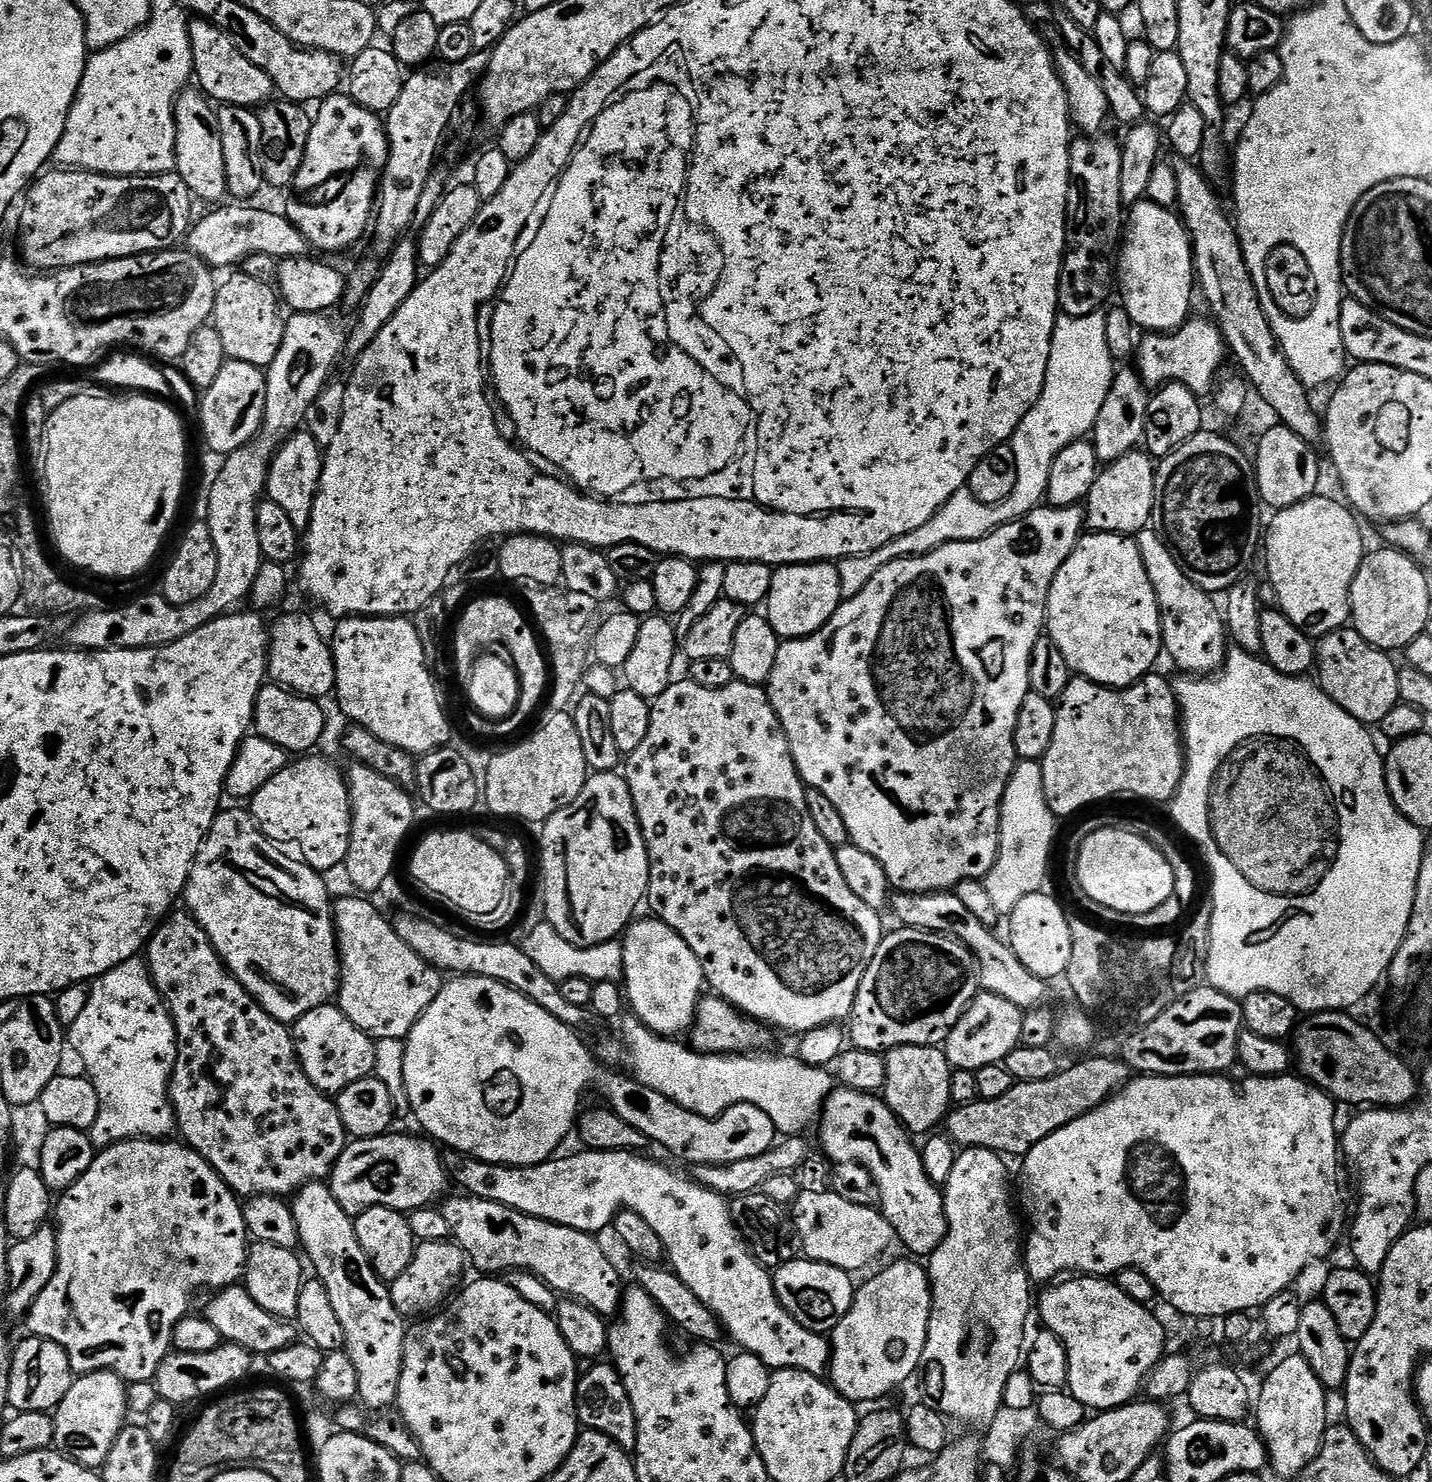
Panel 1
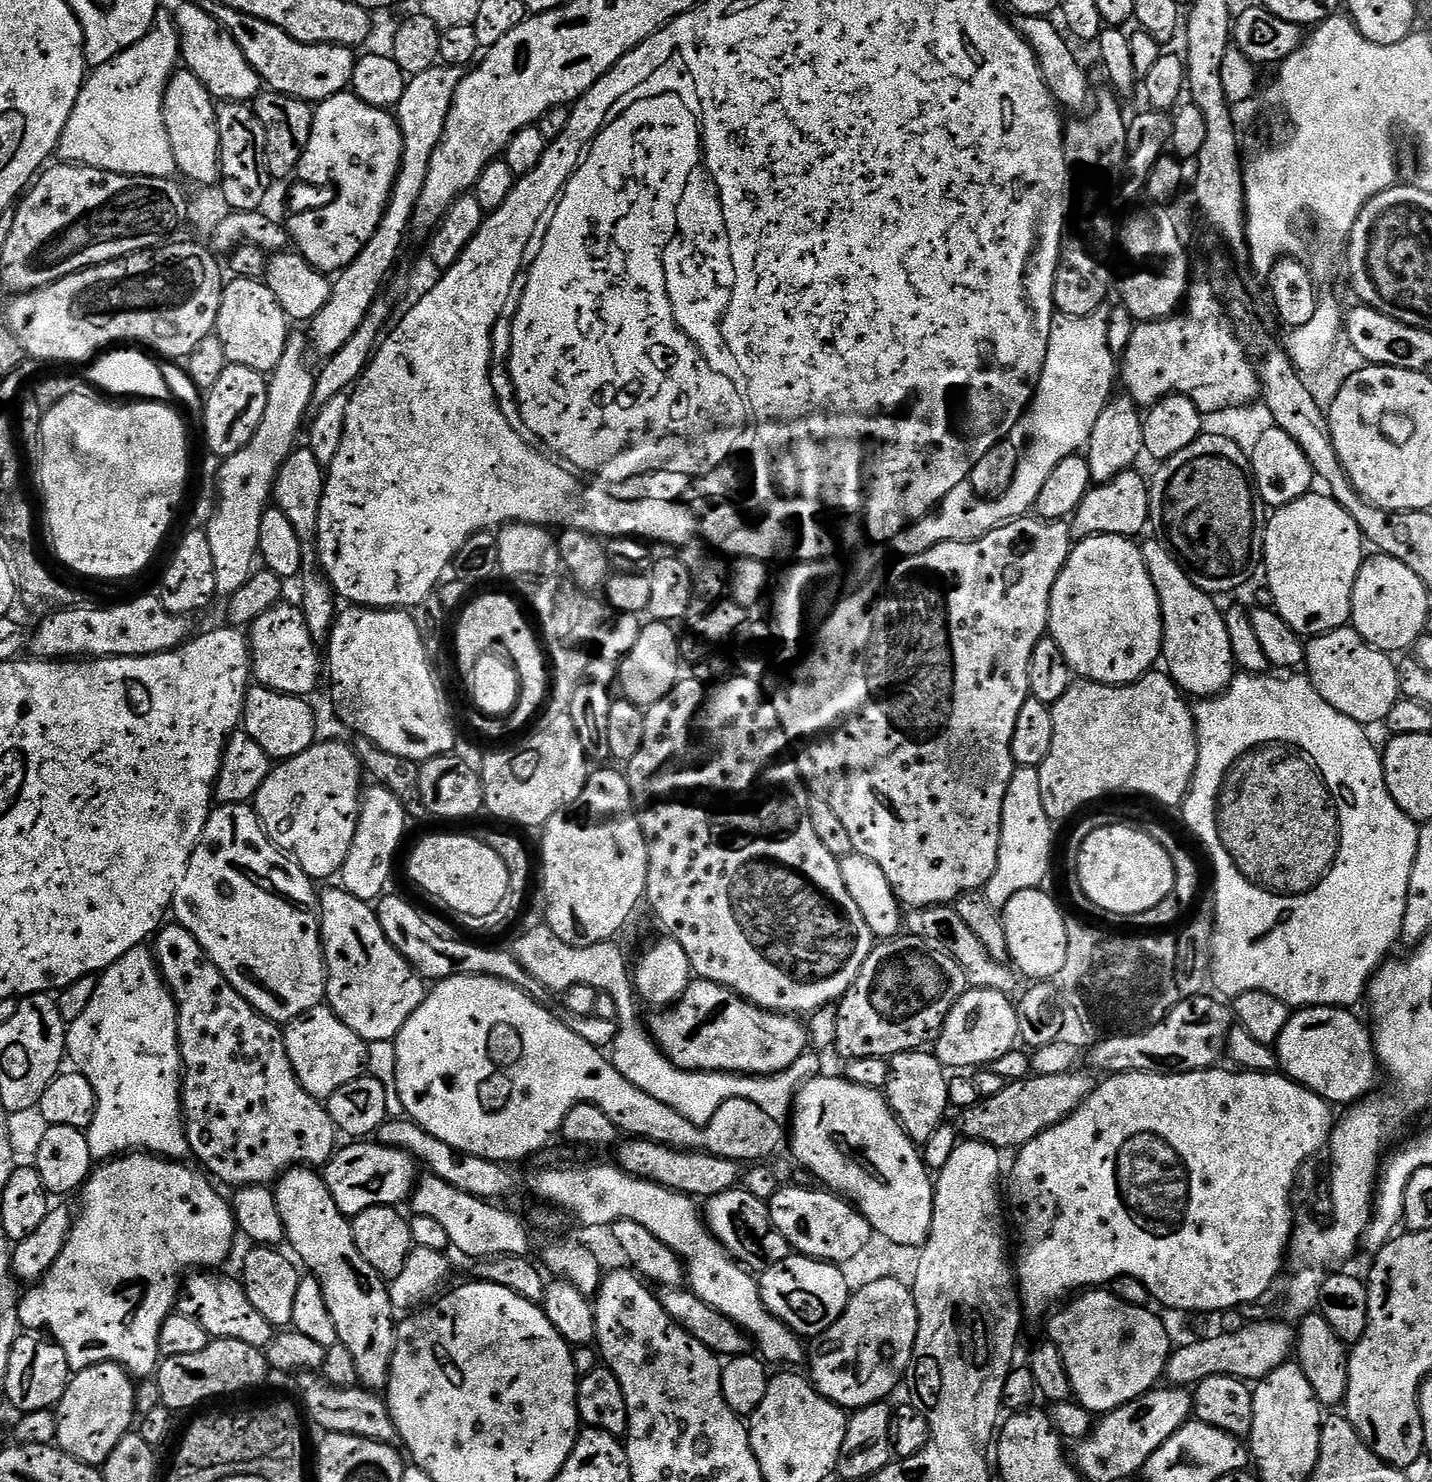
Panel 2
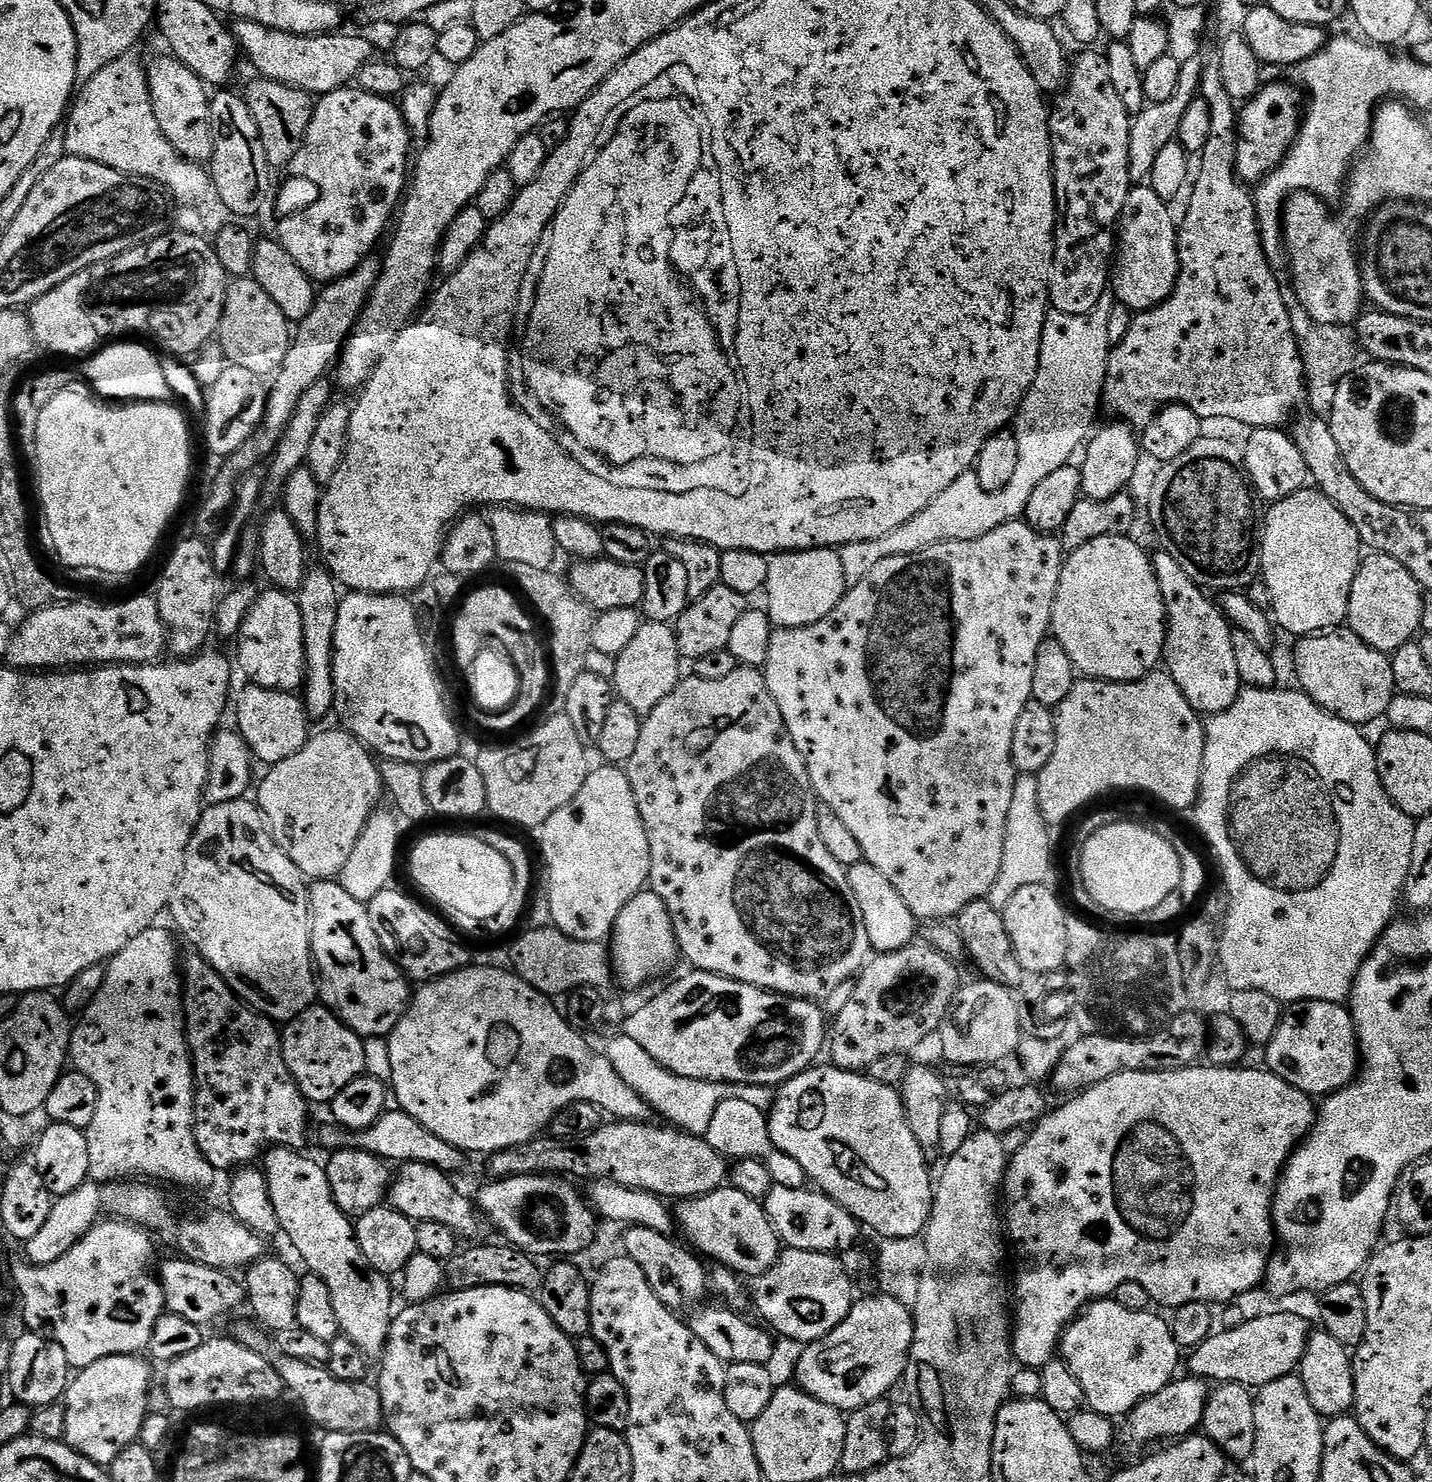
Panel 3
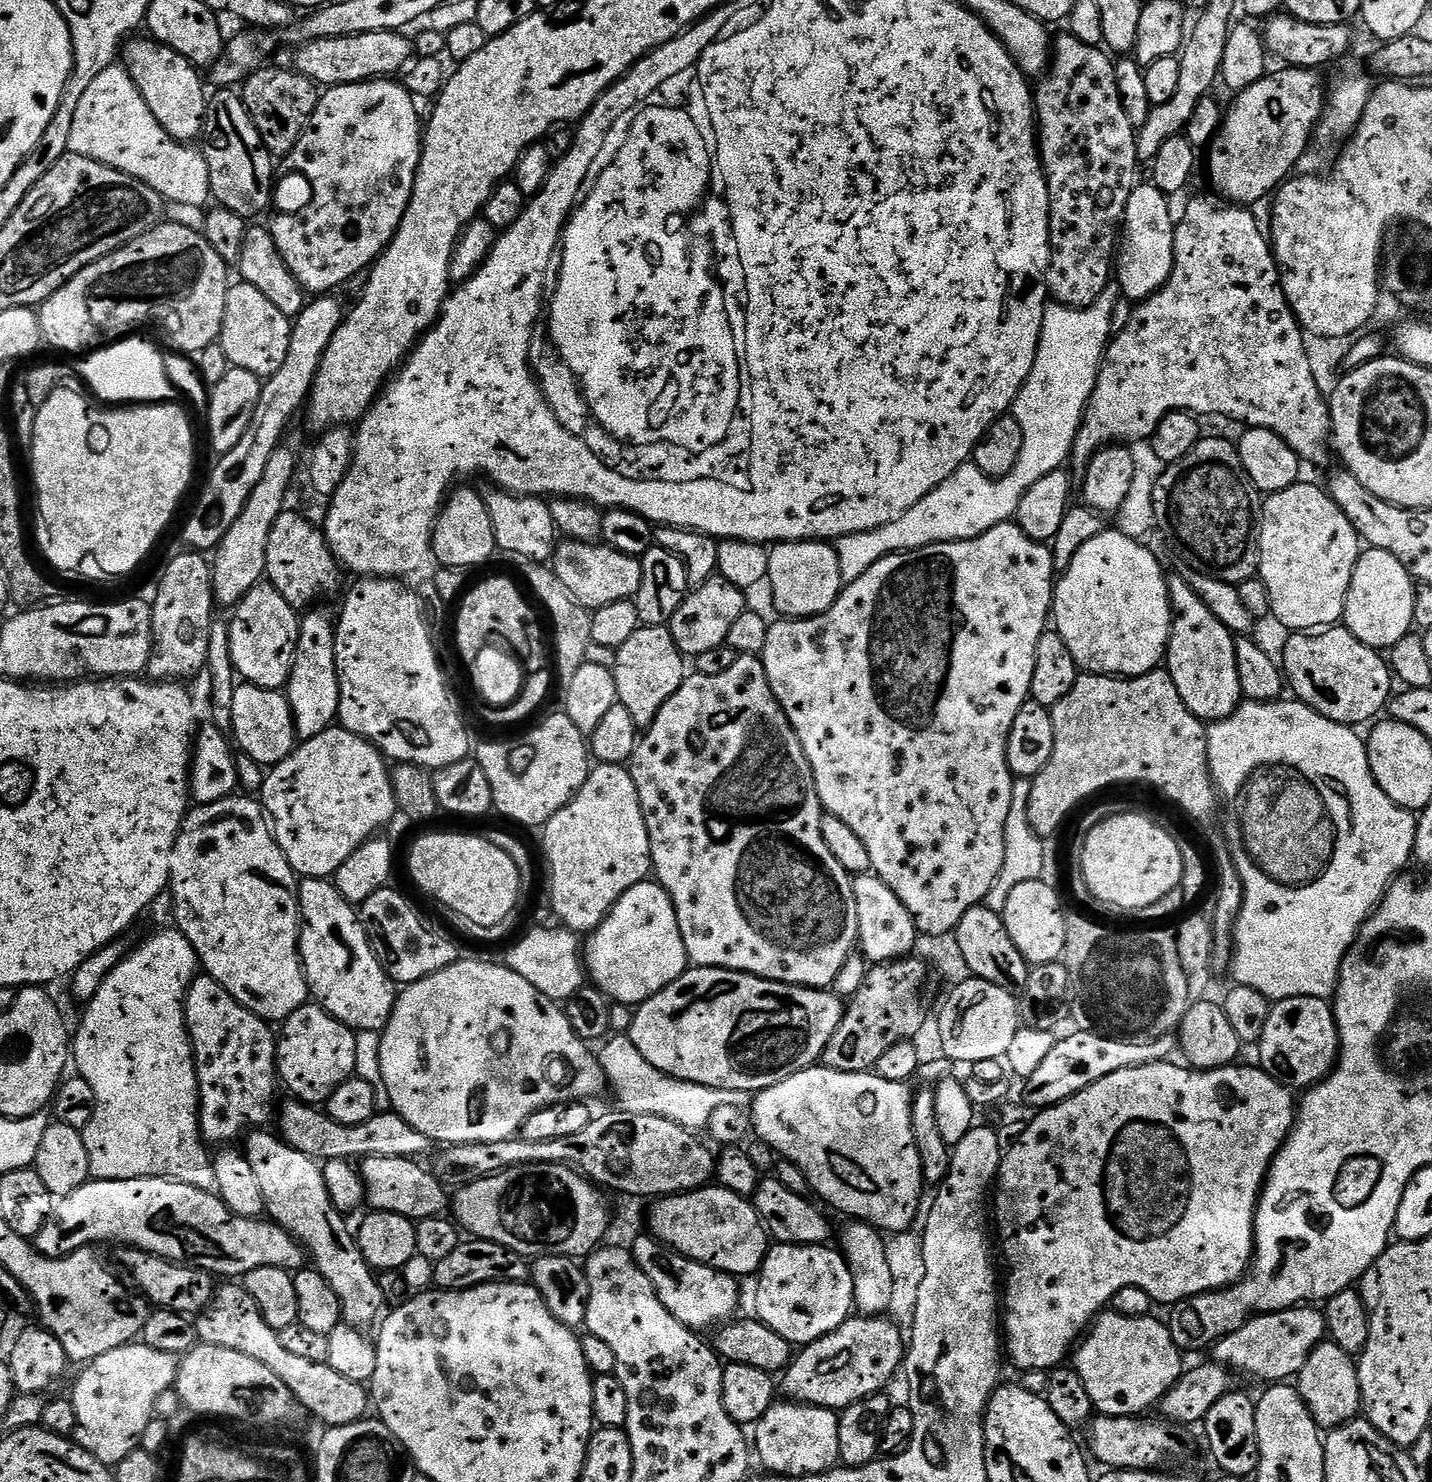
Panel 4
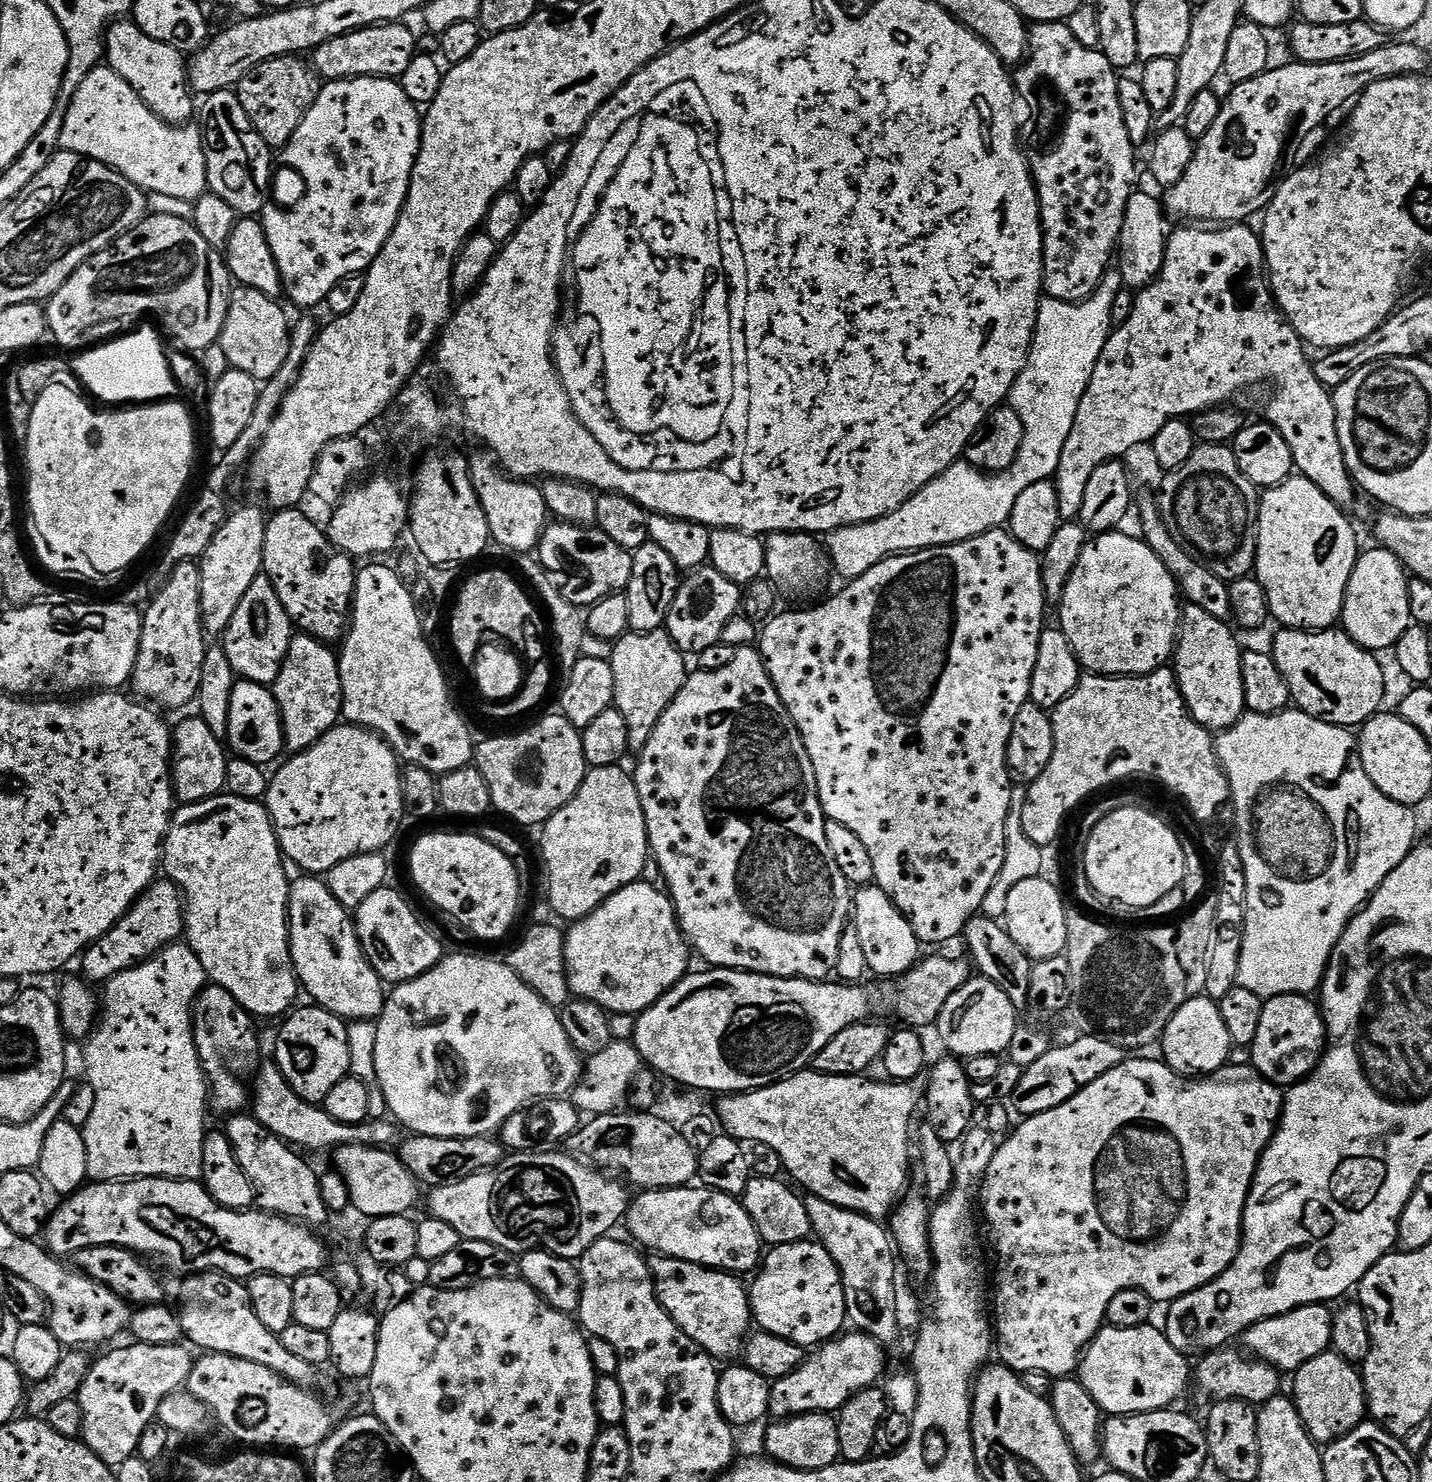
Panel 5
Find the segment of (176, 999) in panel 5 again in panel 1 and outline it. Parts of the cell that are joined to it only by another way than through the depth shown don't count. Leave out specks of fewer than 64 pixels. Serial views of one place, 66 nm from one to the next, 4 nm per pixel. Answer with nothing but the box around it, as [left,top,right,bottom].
[66,958,177,1149]

